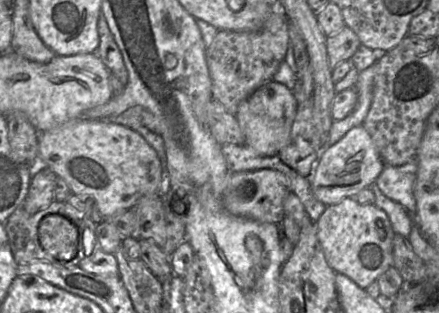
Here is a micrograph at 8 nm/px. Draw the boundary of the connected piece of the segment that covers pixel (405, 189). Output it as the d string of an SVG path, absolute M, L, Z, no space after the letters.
M417 158L400 166L385 164L376 179L376 184L381 192L389 199L401 204L412 215L416 214L417 209L413 191L417 170Z

